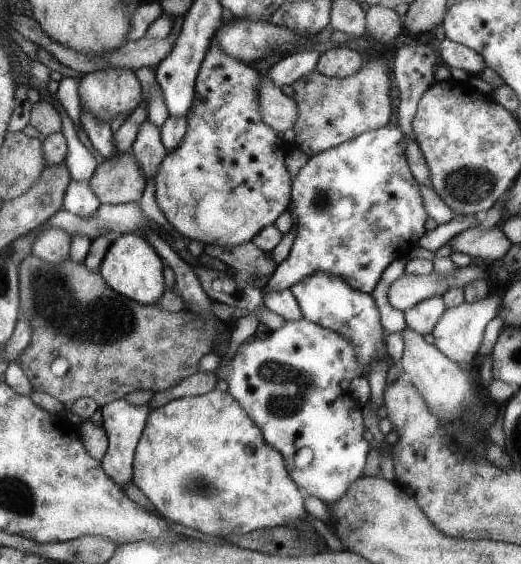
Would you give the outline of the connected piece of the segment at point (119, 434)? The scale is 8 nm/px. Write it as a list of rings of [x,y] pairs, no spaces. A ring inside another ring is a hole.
[[[116,399],[100,409],[102,419],[100,426],[107,438],[107,451],[101,460],[102,470],[122,489],[125,484],[131,482],[134,449],[145,426],[147,416],[153,408],[149,408],[149,402],[142,406],[133,406],[123,399]]]

